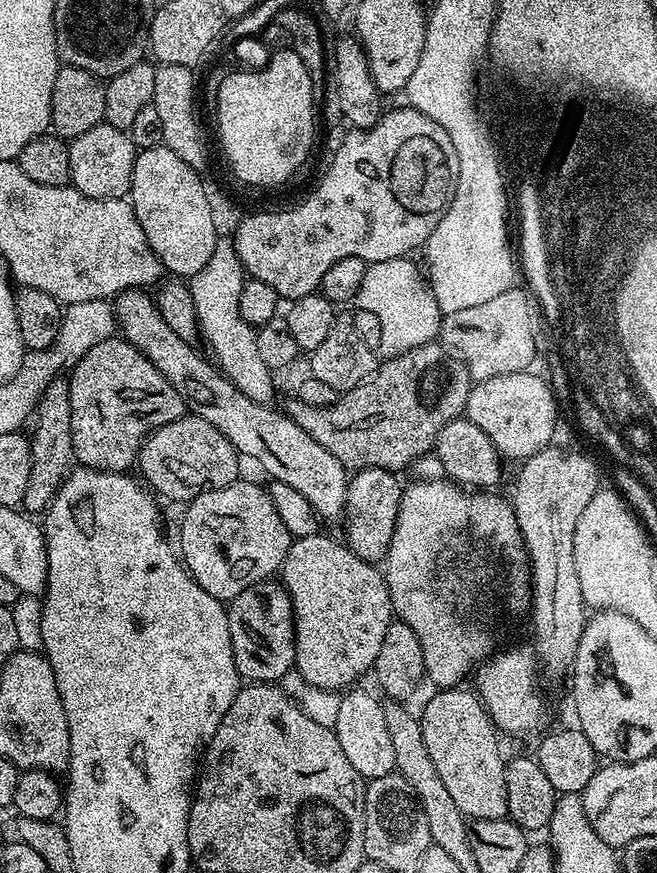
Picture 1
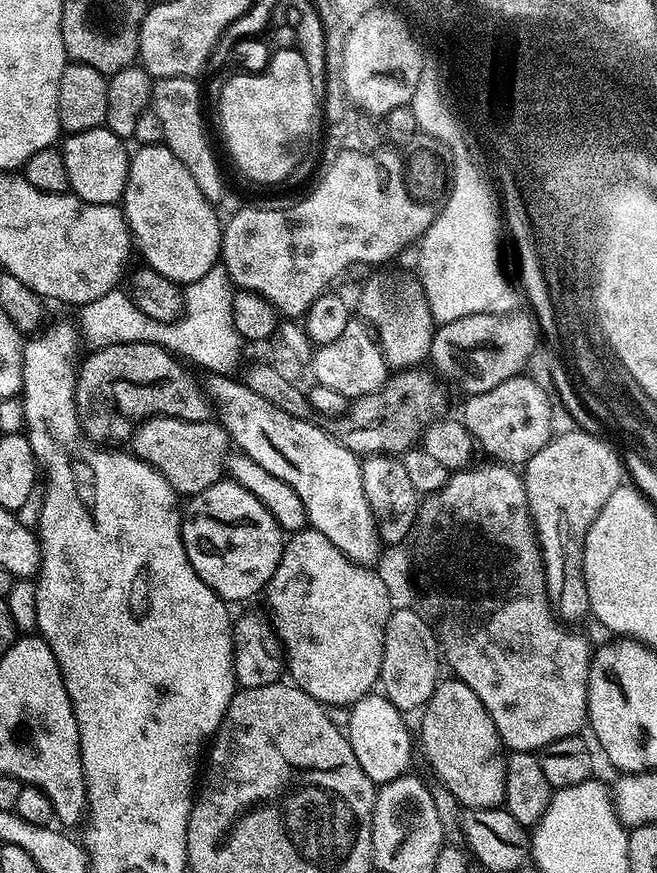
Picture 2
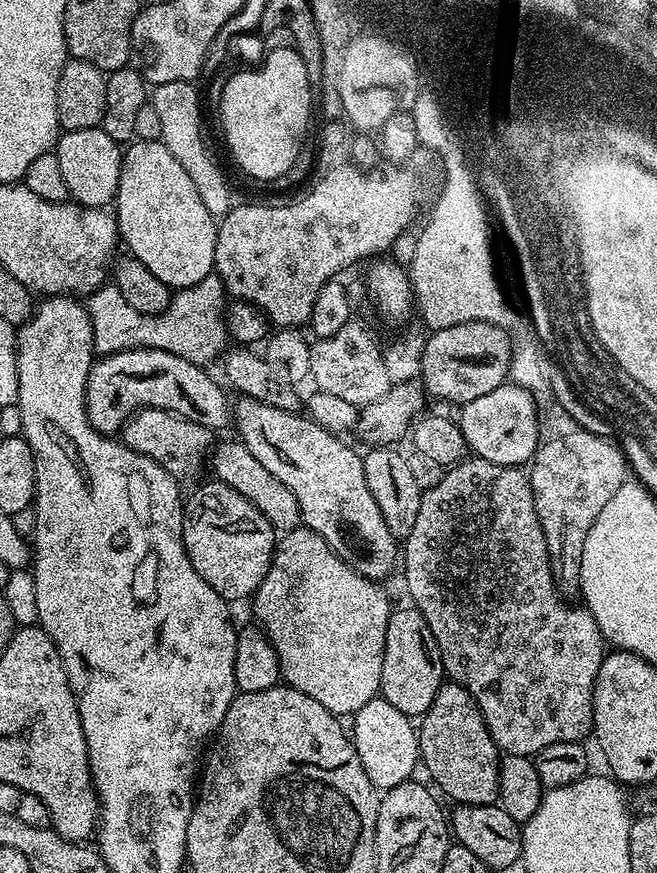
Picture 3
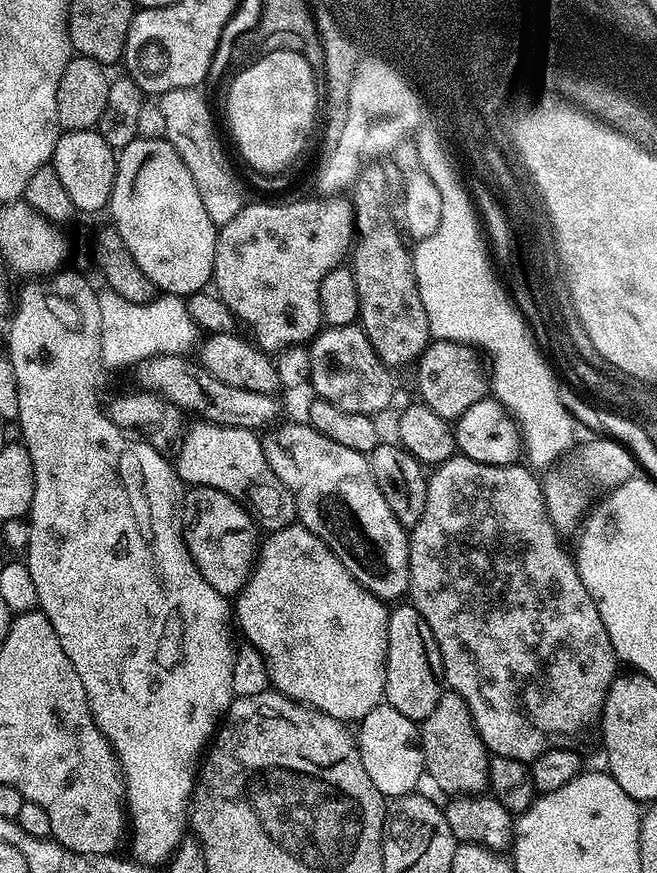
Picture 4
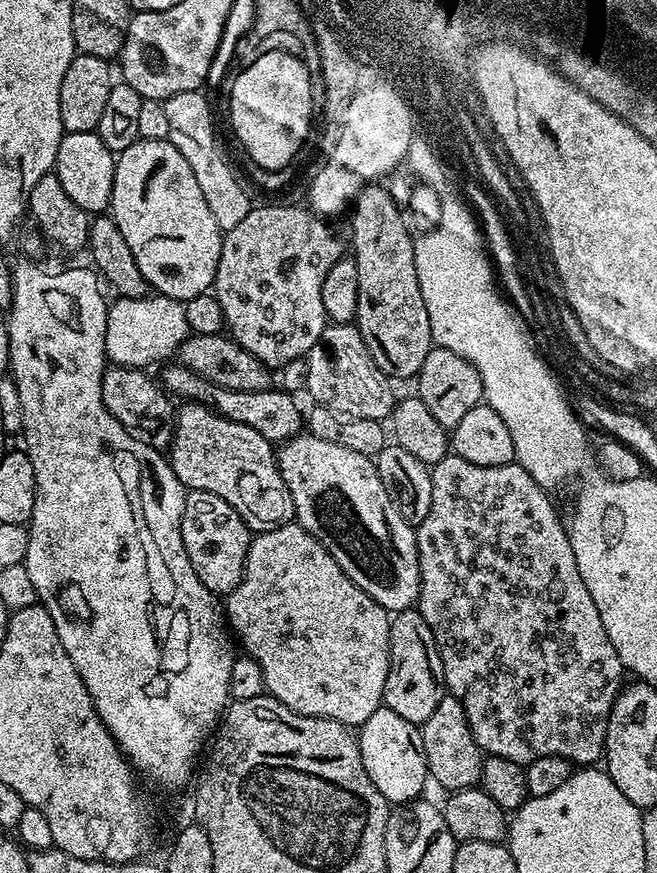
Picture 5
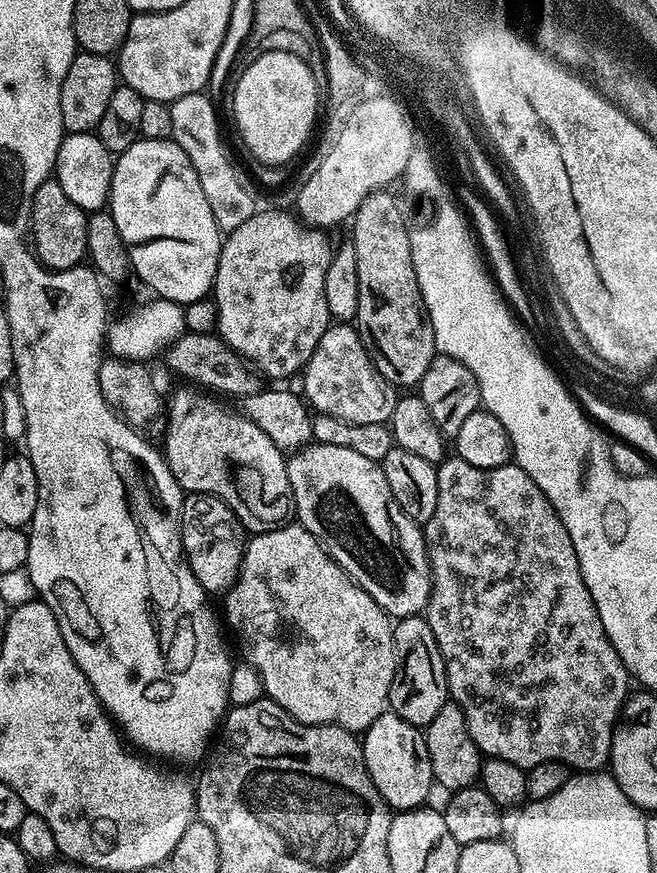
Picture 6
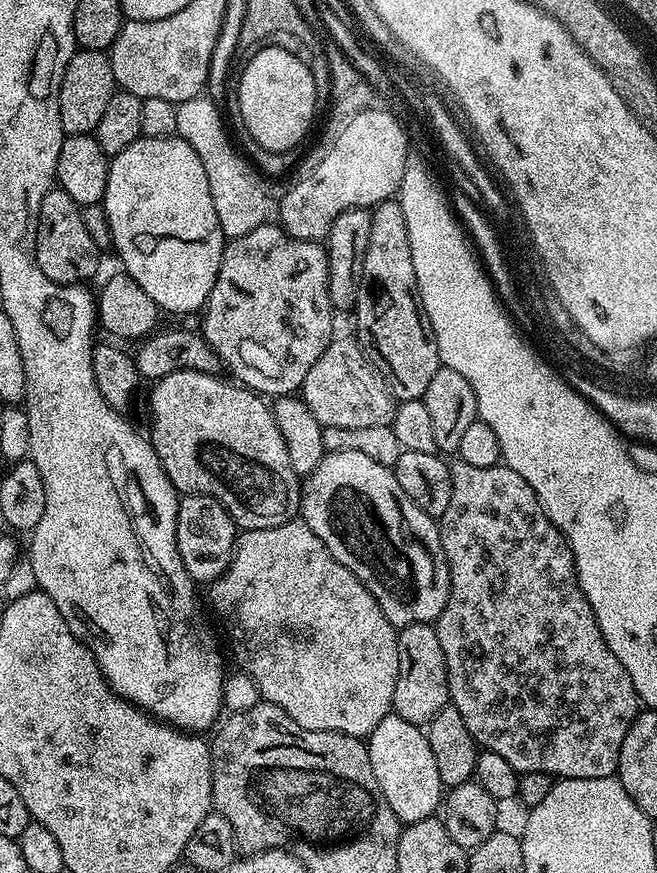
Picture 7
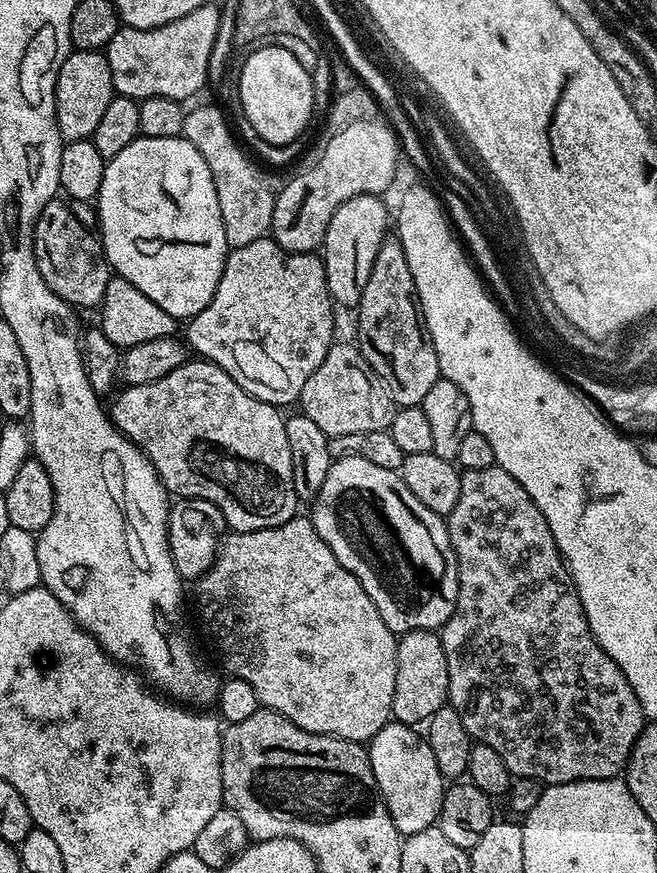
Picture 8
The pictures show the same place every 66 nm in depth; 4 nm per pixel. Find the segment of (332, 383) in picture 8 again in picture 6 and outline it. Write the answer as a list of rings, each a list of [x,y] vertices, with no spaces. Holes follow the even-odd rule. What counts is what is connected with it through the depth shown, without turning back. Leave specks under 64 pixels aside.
[[[336,322],[328,327],[326,334],[322,334],[318,346],[314,346],[314,354],[304,365],[303,376],[303,399],[319,415],[342,418],[342,422],[350,422],[351,424],[388,424],[391,421],[394,406],[398,399],[397,389],[389,384],[386,378],[382,378],[382,374],[374,366],[366,346],[361,342],[359,334],[351,323]]]

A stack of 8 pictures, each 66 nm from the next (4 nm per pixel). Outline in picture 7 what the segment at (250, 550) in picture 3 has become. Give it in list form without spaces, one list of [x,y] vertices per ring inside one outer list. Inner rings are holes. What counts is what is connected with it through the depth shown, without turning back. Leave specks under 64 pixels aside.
[[[185,495],[176,515],[176,545],[186,574],[197,585],[208,586],[216,580],[232,560],[238,529],[230,514],[214,498]]]

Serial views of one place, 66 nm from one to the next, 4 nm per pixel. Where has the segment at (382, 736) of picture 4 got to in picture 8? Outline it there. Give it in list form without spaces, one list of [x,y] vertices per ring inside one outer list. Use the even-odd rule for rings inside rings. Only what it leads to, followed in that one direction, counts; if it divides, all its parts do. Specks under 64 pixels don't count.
[[[389,722],[378,730],[378,734],[374,734],[367,745],[380,797],[394,818],[394,826],[404,838],[431,828],[439,821],[446,787],[438,762],[434,762],[434,750],[430,750],[427,739],[416,732],[419,731],[407,724]]]

